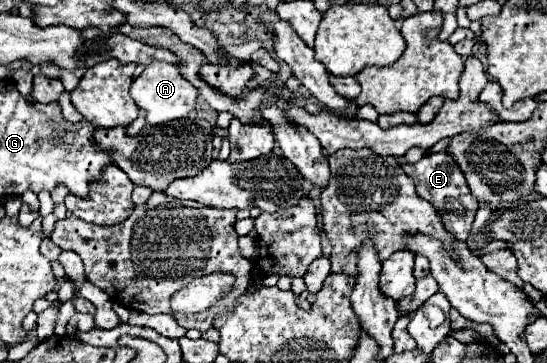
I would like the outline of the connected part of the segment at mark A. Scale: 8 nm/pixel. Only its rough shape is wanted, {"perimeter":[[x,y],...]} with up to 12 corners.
{"perimeter":[[154,60],[130,94],[154,126],[188,116],[198,90]]}

